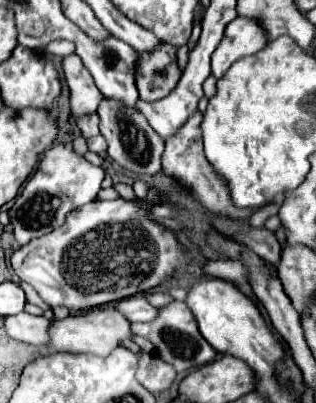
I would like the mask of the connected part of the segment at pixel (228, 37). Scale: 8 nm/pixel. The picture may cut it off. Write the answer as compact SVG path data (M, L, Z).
M236 16L224 32L220 48L212 54L212 76L220 80L226 70L240 58L252 56L266 46L266 36L262 36L262 28L250 24L250 20L242 20Z

